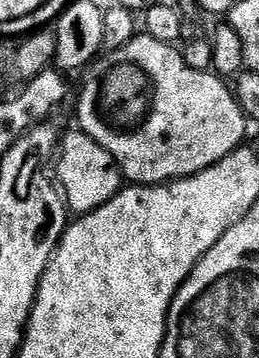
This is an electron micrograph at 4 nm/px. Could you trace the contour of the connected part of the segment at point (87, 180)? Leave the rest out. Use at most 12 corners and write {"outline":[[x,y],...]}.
{"outline":[[82,129],[57,147],[53,171],[76,216],[118,195],[114,157]]}

